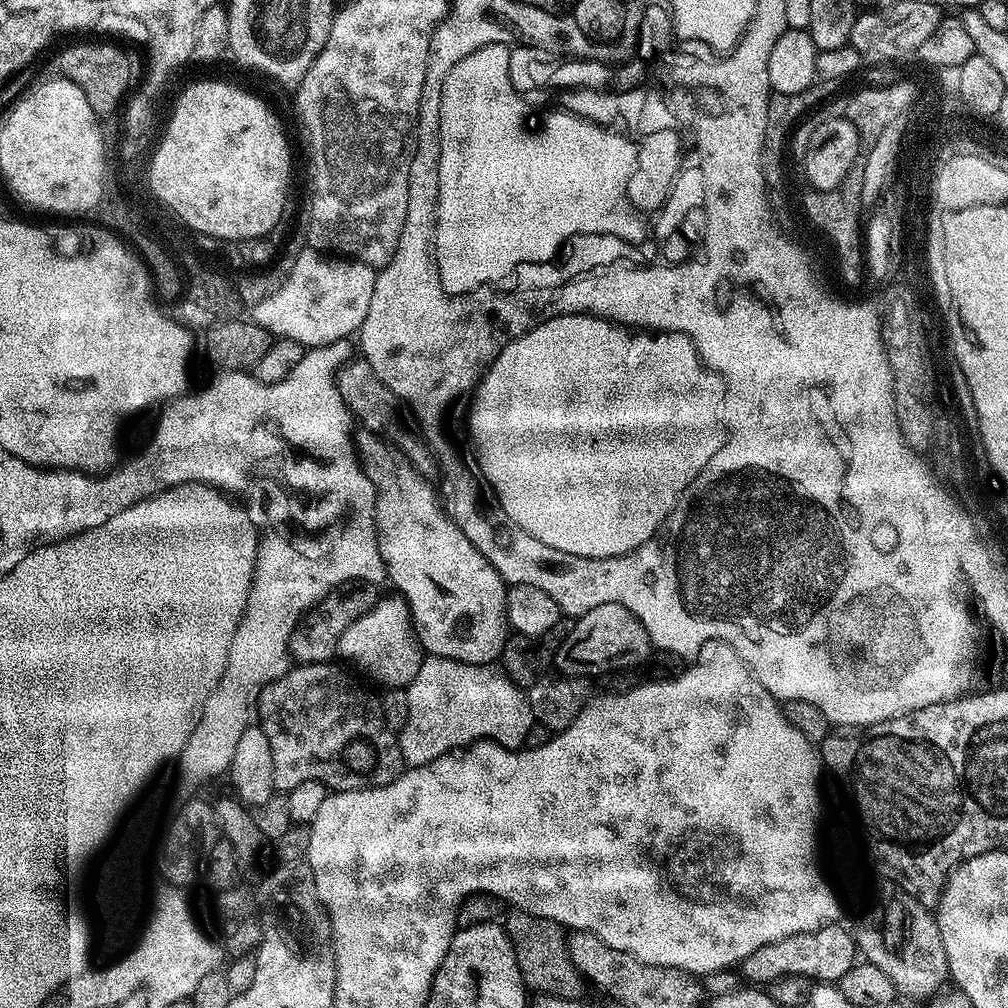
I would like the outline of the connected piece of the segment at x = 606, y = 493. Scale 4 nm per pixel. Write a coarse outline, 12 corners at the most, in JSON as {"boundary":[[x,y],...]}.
{"boundary":[[555,316],[471,397],[515,527],[606,558],[726,435],[681,332]]}

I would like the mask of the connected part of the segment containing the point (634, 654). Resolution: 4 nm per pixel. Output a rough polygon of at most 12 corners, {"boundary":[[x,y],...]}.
{"boundary":[[626,606],[579,616],[554,668],[593,678],[647,661],[653,642]]}

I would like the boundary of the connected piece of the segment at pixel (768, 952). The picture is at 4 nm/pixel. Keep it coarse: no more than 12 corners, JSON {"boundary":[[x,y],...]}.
{"boundary":[[827,924],[754,950],[745,981],[839,982],[855,935]]}

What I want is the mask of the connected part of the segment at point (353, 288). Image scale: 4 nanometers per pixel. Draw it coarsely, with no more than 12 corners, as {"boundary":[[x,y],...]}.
{"boundary":[[305,247],[254,305],[276,338],[347,341],[377,269]]}

